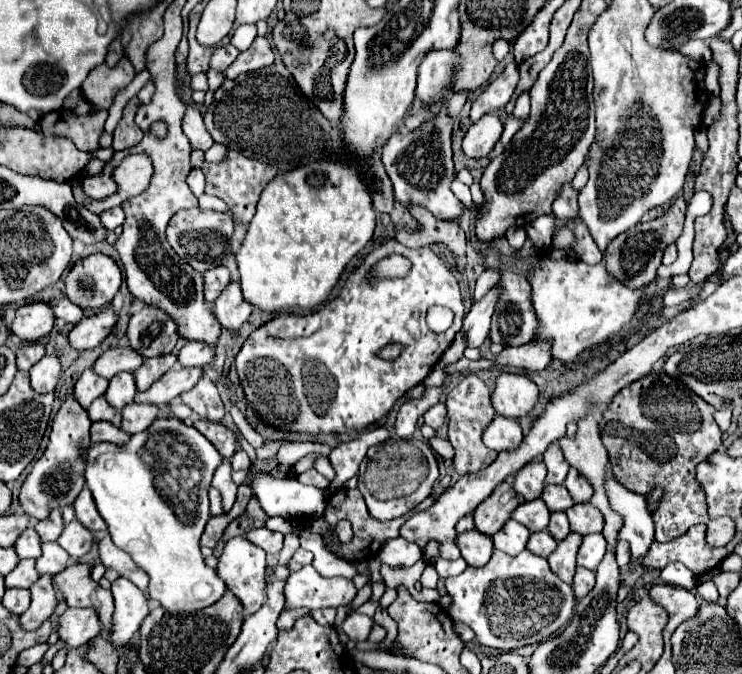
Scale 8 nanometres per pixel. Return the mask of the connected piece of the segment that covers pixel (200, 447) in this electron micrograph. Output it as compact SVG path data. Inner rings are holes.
M157 418L155 424L141 434L133 434L125 446L93 444L87 448L85 480L93 492L97 510L105 518L113 542L129 552L133 562L149 574L149 598L157 600L167 612L195 612L207 608L227 590L217 572L205 564L199 548L199 538L209 520L207 490L221 460L223 456L197 428L187 426L177 418Z

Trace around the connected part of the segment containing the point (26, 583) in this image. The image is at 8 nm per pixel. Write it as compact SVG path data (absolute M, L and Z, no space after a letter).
M19 560L13 572L5 576L7 588L29 588L33 582L37 582L39 572L35 570L35 560Z

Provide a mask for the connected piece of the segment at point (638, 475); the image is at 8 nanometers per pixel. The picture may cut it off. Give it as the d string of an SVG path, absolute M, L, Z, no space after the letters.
M651 372L645 378L631 382L629 386L621 388L615 394L615 398L623 398L623 400L613 400L607 412L603 412L603 418L599 422L601 442L609 452L611 472L619 484L623 484L625 488L637 494L649 494L653 488L663 490L661 502L657 504L657 510L653 512L653 520L657 526L655 540L669 542L685 534L685 530L689 530L693 524L709 522L705 492L695 478L695 468L697 464L705 462L709 454L721 448L721 430L713 420L715 408L709 406L705 400L701 400L697 394L693 394L693 390L689 390L683 382L669 378L665 372Z

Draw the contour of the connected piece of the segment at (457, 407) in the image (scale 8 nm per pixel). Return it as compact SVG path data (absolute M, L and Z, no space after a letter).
M475 374L465 376L449 394L447 394L447 418L449 418L449 440L455 448L455 458L453 464L457 468L457 472L465 474L465 472L479 472L481 468L489 466L495 458L497 452L489 450L483 442L483 430L491 424L491 420L495 418L495 410L491 406L491 392L485 386L485 382L481 378L477 378Z

